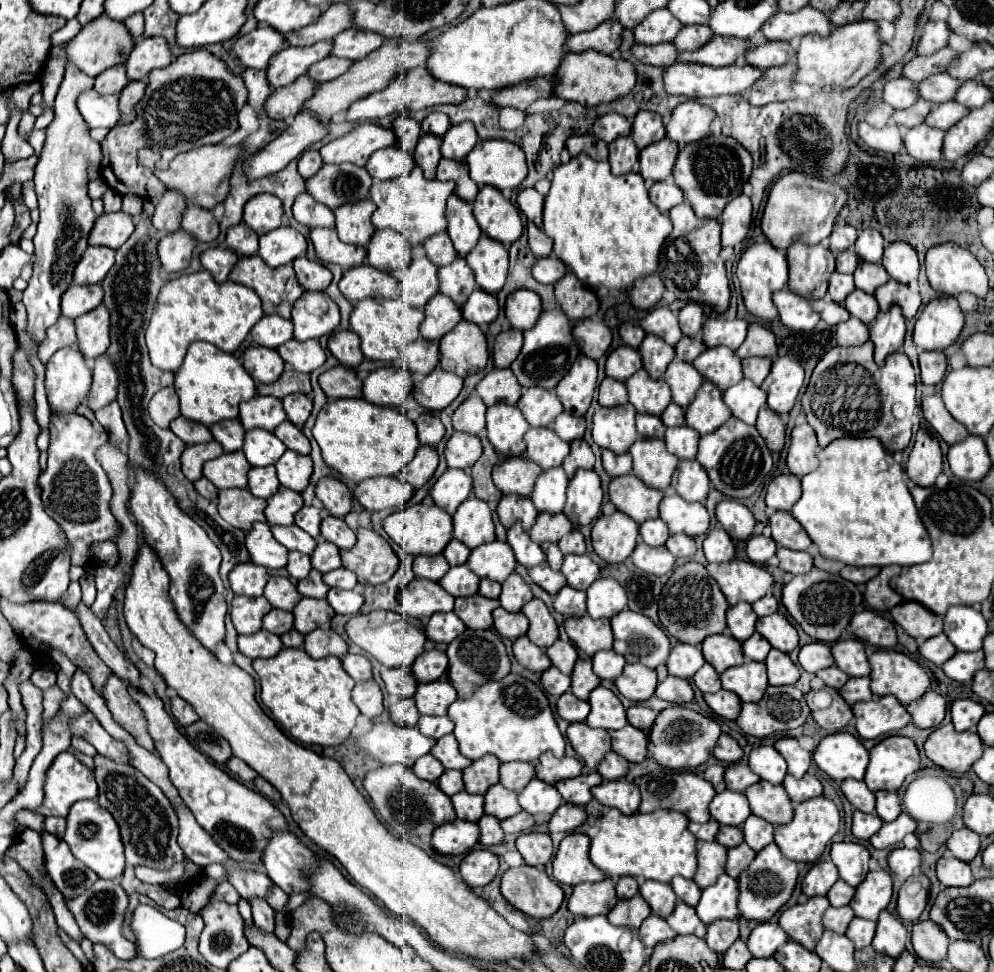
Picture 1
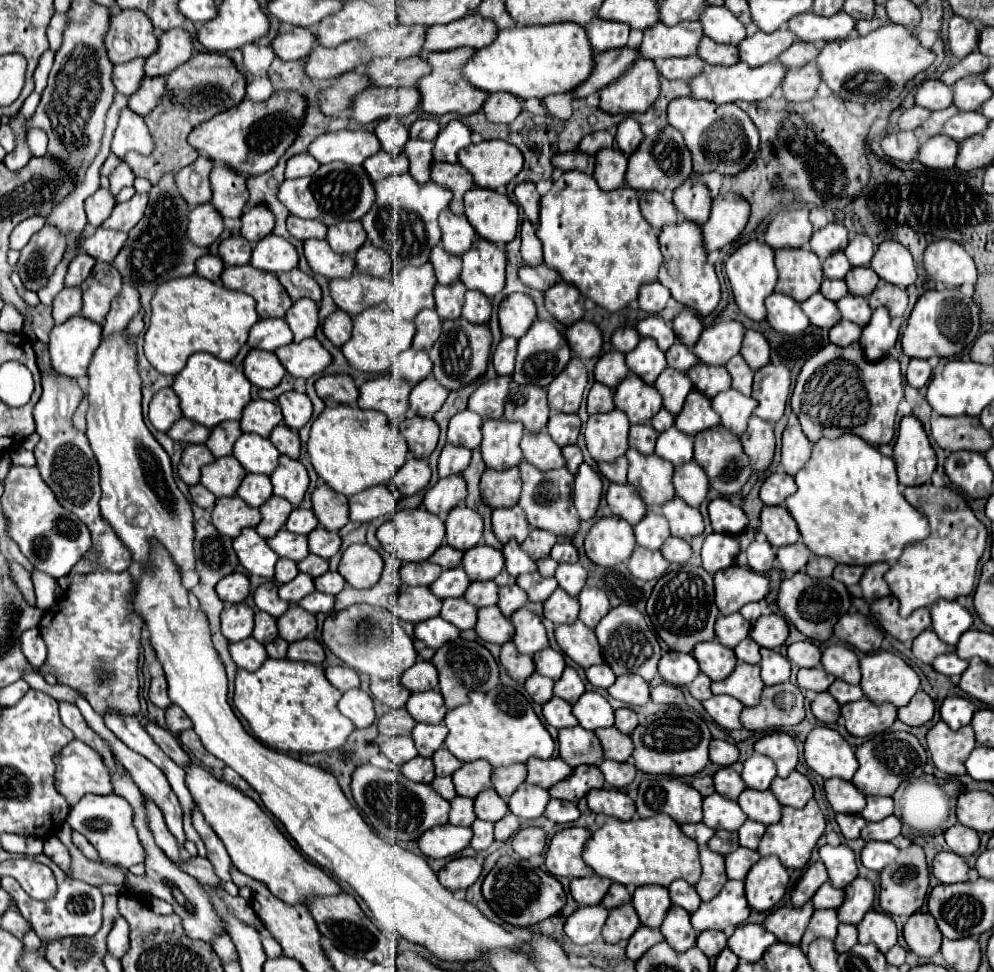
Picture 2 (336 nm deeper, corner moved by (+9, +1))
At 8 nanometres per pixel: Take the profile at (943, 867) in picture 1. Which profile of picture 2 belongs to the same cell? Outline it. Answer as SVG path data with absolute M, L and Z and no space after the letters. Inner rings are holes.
M939 853L933 859L933 875L941 883L961 883L967 881L967 863L955 853Z

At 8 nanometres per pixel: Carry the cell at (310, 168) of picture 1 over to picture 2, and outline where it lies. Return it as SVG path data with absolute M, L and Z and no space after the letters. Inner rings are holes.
M301 153L301 155L295 155L287 161L285 179L307 177L307 175L313 175L317 169L319 169L319 163L309 153Z

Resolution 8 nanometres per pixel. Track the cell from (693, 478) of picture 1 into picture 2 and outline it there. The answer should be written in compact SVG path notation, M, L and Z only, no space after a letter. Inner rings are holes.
M695 461L675 469L673 485L675 485L675 493L691 507L699 507L709 491L707 475L705 471L701 471L701 467Z

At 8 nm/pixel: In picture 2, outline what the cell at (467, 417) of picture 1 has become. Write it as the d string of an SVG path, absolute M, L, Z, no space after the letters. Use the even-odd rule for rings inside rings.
M465 409L451 417L447 441L453 445L475 449L481 443L481 425L483 425L483 419L477 413Z

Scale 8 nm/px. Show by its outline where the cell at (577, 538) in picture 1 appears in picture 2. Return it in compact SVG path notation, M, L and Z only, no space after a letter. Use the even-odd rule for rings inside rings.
M559 541L553 549L551 549L551 557L557 563L577 563L577 549L571 541Z

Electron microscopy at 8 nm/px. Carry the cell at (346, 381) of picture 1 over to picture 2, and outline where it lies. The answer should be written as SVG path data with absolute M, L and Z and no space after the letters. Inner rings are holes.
M325 375L315 383L317 395L327 403L355 405L359 391L349 375Z

